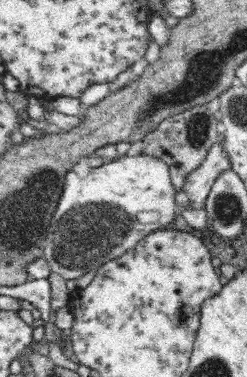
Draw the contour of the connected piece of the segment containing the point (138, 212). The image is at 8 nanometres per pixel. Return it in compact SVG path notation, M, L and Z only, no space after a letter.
M143 155L123 156L92 168L87 177L79 177L73 171L65 174L61 194L49 224L56 225L62 221L74 207L112 205L126 211L126 215L134 220L132 243L138 243L151 233L162 230L174 219L177 206L174 195L169 170L161 161Z

